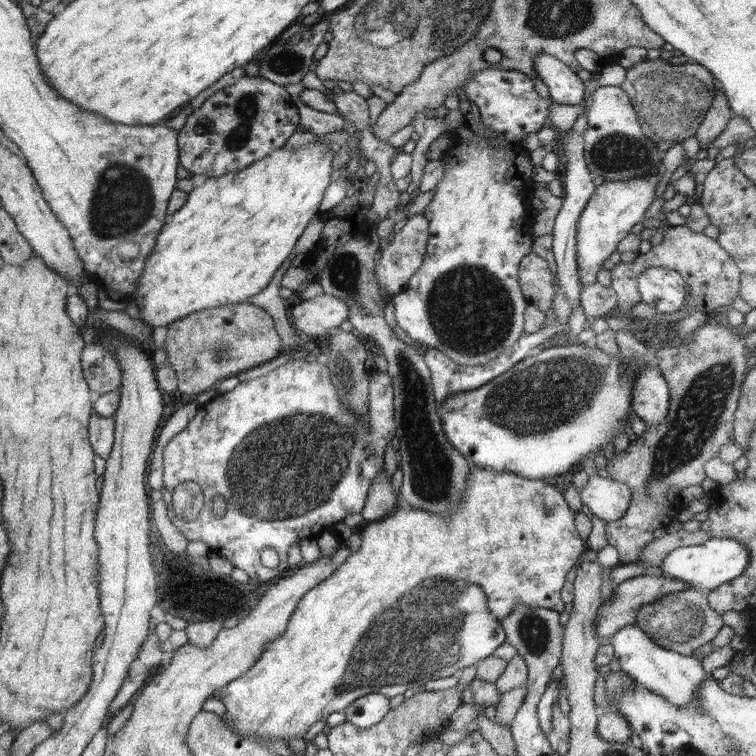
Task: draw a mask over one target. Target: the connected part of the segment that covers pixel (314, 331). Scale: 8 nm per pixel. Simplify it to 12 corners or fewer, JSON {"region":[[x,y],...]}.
{"region":[[324,293],[292,308],[292,326],[317,341],[351,308]]}

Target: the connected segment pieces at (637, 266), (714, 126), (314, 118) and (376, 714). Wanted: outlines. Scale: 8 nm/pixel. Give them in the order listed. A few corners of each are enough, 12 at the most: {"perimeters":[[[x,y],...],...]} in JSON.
{"perimeters":[[[670,226],[659,246],[620,262],[610,287],[623,312],[640,303],[652,266],[690,285],[682,310],[732,305],[741,273],[703,232]],[[715,90],[711,109],[696,134],[712,142],[735,116],[722,90]],[[302,83],[286,89],[299,109],[301,126],[318,136],[343,131],[346,119],[302,102]],[[380,692],[357,698],[346,721],[367,729],[382,722],[391,708]]]}

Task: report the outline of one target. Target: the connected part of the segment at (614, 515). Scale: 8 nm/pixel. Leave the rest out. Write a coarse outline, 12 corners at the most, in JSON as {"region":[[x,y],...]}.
{"region":[[604,473],[589,474],[582,504],[605,523],[628,510],[631,490]]}

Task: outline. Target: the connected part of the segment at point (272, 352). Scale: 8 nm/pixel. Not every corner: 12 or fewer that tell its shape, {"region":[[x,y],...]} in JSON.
{"region":[[250,302],[167,328],[177,390],[190,396],[276,358],[270,314]]}

